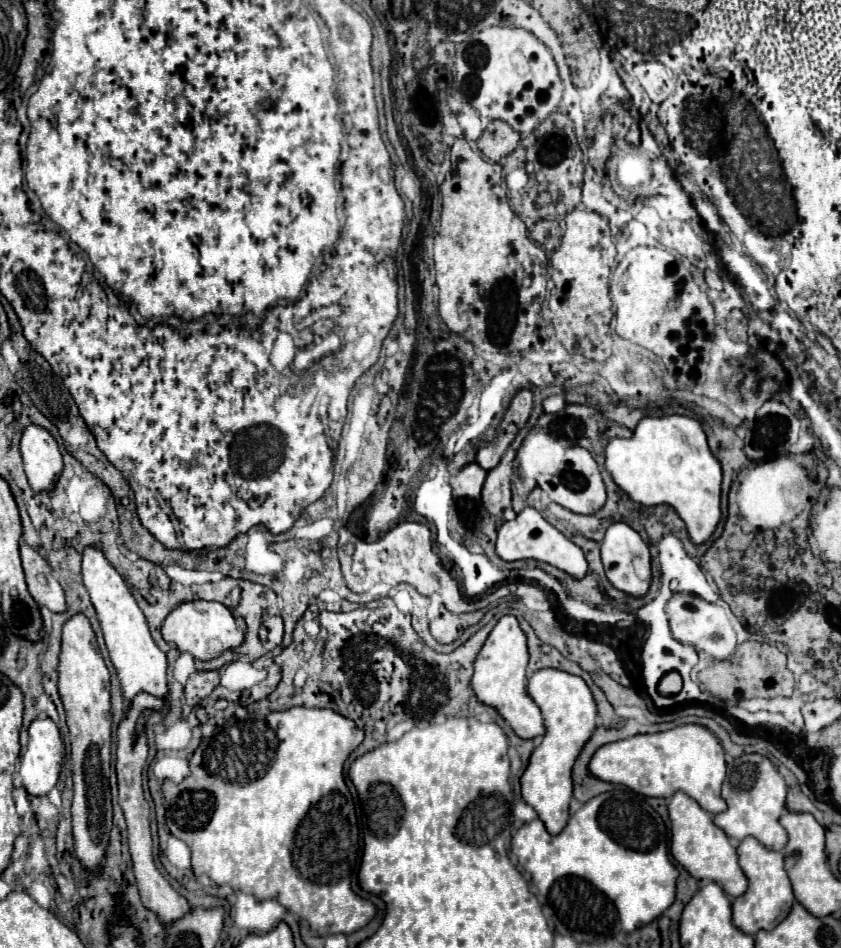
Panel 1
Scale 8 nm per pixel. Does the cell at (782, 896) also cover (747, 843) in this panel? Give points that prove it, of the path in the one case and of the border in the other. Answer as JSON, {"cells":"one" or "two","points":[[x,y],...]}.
{"cells":"one","points":[[782,885]]}

